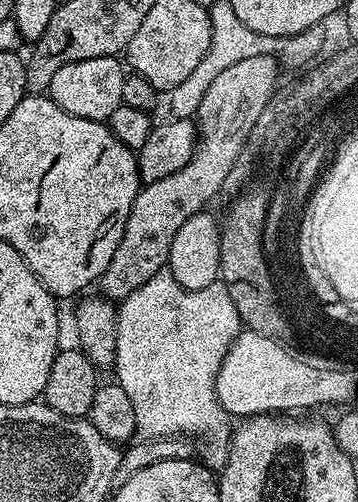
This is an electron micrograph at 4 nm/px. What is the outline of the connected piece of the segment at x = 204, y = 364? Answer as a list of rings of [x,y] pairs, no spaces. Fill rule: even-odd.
[[[165,265],[161,271],[154,273],[154,277],[150,277],[150,281],[146,281],[146,285],[134,289],[134,293],[130,293],[130,297],[119,304],[116,320],[118,349],[114,379],[122,389],[126,389],[126,397],[130,397],[130,405],[134,405],[137,432],[144,437],[204,435],[198,439],[199,458],[206,467],[223,468],[228,462],[230,431],[229,428],[224,428],[226,412],[218,401],[216,378],[230,345],[242,330],[238,309],[226,287],[213,285],[197,291],[182,289],[182,285],[174,281],[172,270]]]

